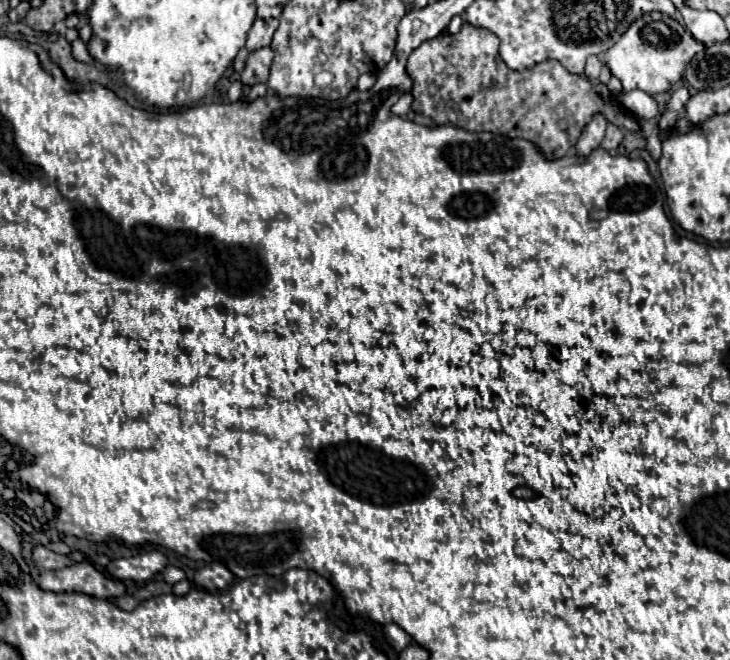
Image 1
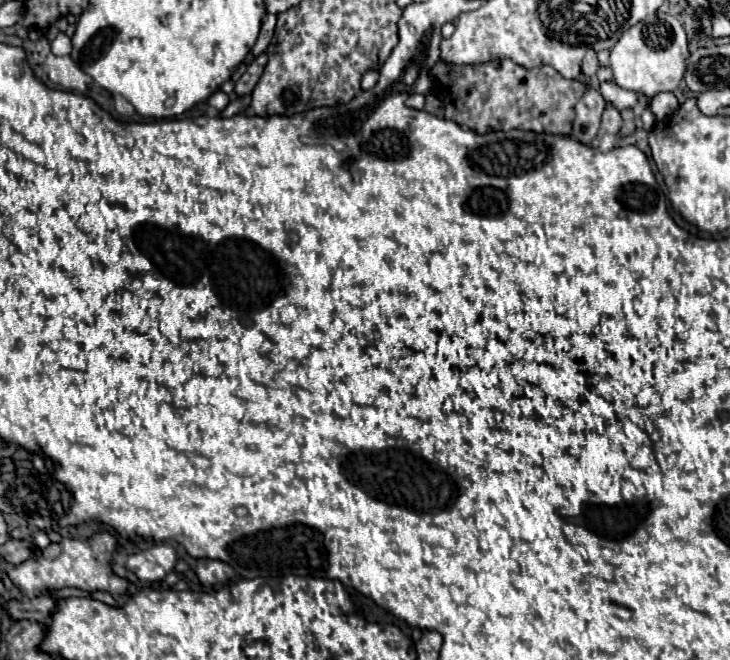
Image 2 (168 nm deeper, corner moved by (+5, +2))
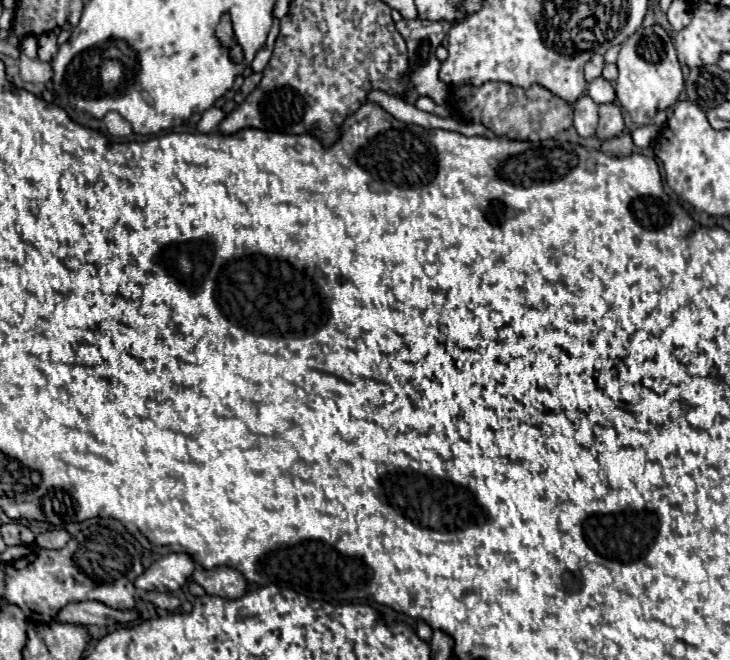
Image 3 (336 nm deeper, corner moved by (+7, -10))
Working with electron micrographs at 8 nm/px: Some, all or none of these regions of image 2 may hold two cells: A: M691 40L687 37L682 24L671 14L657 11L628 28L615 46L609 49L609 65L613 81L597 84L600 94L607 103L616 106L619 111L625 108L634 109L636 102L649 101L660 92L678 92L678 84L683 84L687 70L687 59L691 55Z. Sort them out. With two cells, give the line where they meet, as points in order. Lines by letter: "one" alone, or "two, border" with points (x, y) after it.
A: two, border (612, 81), (615, 81), (621, 87), (634, 91), (641, 98)

